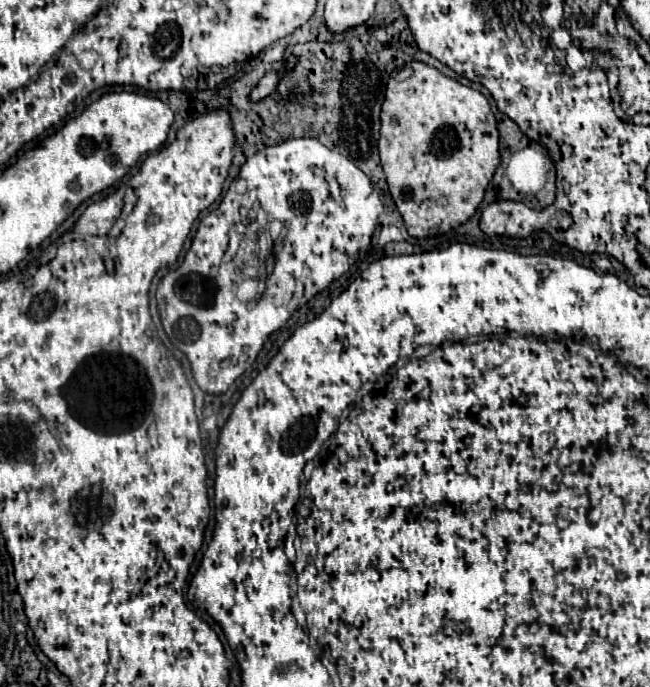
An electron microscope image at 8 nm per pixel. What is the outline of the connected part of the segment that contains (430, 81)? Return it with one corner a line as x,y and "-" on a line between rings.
413,62
411,68
413,74
407,80
391,78
387,84
381,108
379,156
391,196
409,236
427,238
433,230
447,232
465,224
475,214
499,166
499,132
489,100
481,92
443,76
437,68
423,62

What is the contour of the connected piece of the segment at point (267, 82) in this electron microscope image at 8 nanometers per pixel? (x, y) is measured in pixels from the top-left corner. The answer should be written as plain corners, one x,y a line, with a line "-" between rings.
277,72
265,74
265,78
263,78
263,80
255,86
255,90
251,92
251,100
253,100
253,102
259,102
261,98
269,96
271,92
275,92
275,88
277,88
277,84
279,84
279,78
281,78
281,74
277,74

